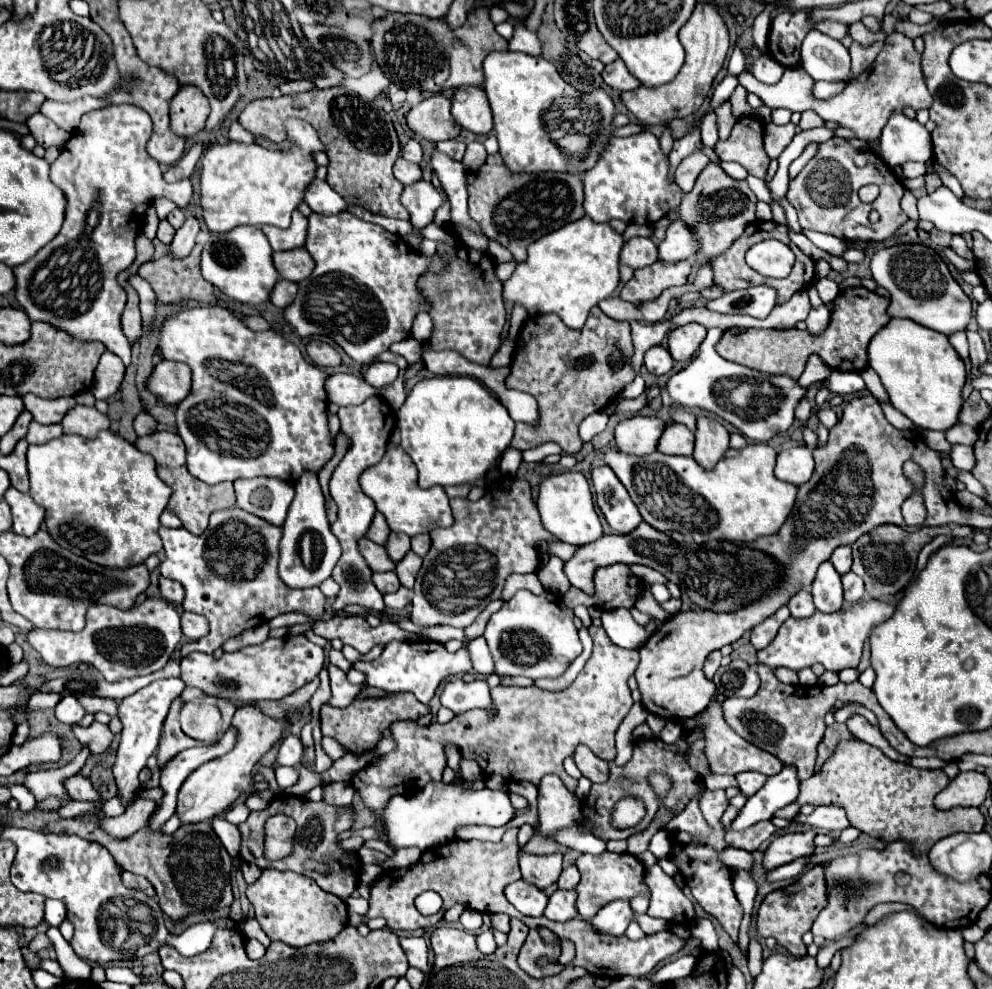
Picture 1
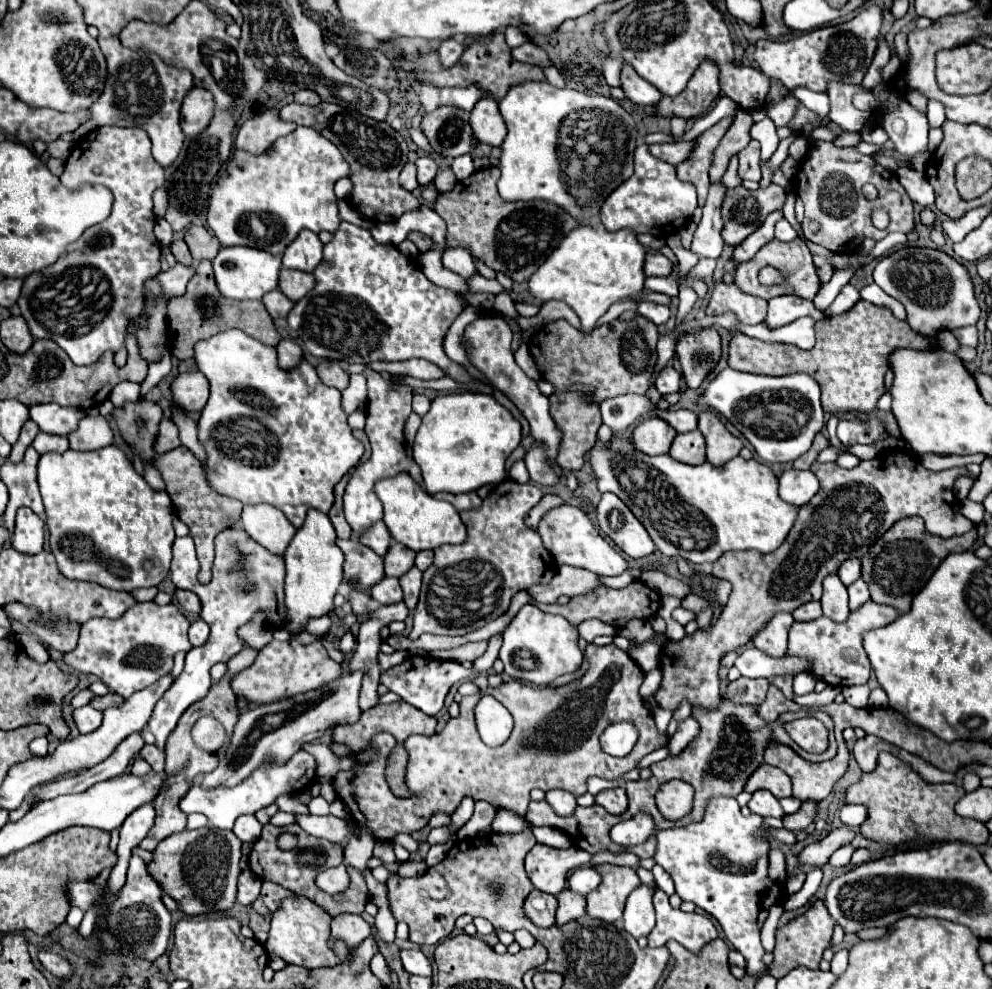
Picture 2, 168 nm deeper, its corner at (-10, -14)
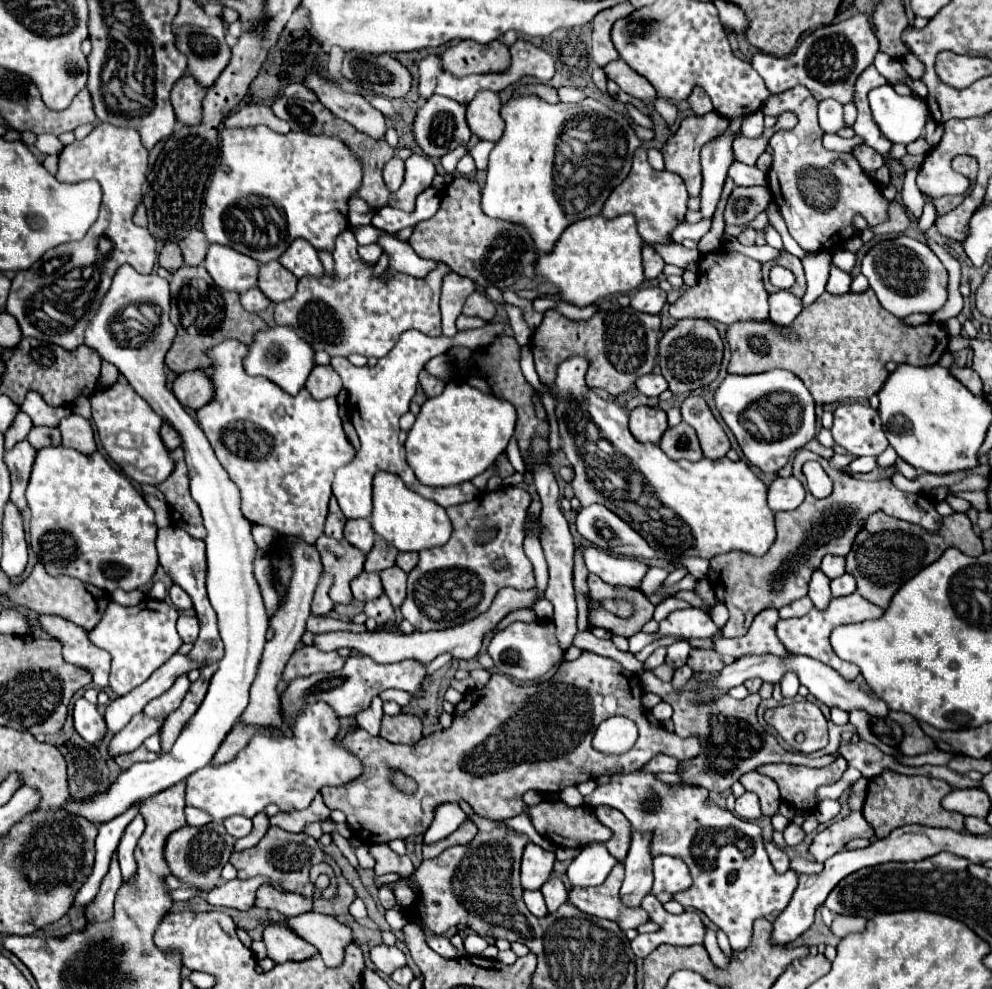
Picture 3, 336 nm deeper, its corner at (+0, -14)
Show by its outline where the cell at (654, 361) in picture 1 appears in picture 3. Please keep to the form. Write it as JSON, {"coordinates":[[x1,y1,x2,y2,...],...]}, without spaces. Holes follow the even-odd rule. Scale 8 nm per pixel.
{"coordinates":[[651,372,651,374,645,374,637,380,637,388,641,394,659,396,661,392,667,390,667,382,665,382,665,378,661,378,659,372]]}

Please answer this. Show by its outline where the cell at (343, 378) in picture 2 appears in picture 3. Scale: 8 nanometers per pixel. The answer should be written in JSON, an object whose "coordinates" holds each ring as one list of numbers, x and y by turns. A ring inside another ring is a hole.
{"coordinates":[[321,364,313,366,313,370,311,370,309,378,307,378,305,388,311,392,311,396,315,400,337,396,343,390,339,374,331,366,321,366]]}

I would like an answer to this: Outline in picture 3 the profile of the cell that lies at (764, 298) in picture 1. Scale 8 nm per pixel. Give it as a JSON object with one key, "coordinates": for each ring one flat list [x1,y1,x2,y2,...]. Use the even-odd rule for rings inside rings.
{"coordinates":[[779,290,779,292,771,294,769,306,771,306,769,320,779,326,789,326,797,318,797,314,803,310,801,300,797,296,793,296,789,290]]}

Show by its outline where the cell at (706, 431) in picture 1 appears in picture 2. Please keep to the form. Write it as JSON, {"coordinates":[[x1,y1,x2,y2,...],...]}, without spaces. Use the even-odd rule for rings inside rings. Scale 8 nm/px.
{"coordinates":[[711,410,699,414,699,430,707,440,707,460,715,466,727,464,743,448,743,442,735,438]]}

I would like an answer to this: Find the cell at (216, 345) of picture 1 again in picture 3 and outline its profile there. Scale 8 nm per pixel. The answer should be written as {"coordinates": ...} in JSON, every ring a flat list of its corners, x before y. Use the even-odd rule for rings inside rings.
{"coordinates":[[231,338,207,350,207,356,211,358,215,396,209,404,197,410,199,426,213,446,217,460,241,492,243,516,253,524,269,526,283,536,301,536,305,542,313,544,323,534,333,474,339,466,349,464,355,458,355,450,343,432,335,398,315,400,307,388,301,388,297,396,291,396,267,378,247,376,243,368,247,354,249,348]]}

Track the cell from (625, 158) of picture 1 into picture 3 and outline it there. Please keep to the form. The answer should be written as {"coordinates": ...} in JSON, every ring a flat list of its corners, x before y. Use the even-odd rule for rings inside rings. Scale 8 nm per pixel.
{"coordinates":[[639,148,633,156,633,166,629,176,625,178,625,182,621,182,621,186,617,186,611,192,601,210,601,216,613,220,623,214,633,214,637,220,637,230,645,242,665,244,673,228,683,222,683,216,687,212,687,200,689,194,679,174,667,170,653,170,647,162,647,150]]}

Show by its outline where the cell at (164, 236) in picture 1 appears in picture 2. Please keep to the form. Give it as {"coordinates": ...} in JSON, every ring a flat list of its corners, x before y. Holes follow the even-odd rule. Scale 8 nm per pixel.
{"coordinates":[[175,240,171,244,171,252,173,252,173,256,179,264,183,264,183,266,193,266,195,264,195,260,191,258,191,252,189,252,189,248,183,240]]}

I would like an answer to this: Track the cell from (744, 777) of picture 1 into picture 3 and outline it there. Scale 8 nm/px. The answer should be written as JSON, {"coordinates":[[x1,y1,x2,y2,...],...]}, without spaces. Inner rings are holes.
{"coordinates":[[745,792,743,796,739,796,737,802,735,802,735,812,741,818,745,818,745,820,757,820,757,818,761,818,763,812,761,812,761,804,759,804,757,794]]}

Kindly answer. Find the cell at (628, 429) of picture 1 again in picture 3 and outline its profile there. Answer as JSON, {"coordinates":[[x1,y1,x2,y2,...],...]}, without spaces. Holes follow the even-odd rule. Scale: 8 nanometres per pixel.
{"coordinates":[[639,406,631,410,629,414,629,430,635,436,637,442,645,444,659,444,661,436,667,430,667,416,661,408,649,408,649,406]]}

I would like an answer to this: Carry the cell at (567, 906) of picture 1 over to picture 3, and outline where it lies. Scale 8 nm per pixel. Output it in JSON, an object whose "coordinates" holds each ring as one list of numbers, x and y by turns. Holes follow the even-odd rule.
{"coordinates":[[551,878,549,882,545,882,543,888,541,888,541,892,545,896,545,902,547,902,547,910,549,912,557,912,559,906,565,904,567,902,567,896,569,896,565,884,559,878]]}

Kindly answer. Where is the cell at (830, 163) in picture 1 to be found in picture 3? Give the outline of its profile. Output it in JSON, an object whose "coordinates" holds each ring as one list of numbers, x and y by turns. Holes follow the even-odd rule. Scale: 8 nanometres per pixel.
{"coordinates":[[795,86,781,92,761,108,763,114,779,118,783,112,795,112,799,122,791,130,777,130,771,140,773,164,767,174,769,190,779,206,789,234,803,250,829,250,835,252,845,246,859,230,853,226,853,216,865,216,869,226,883,224,887,220,889,200,883,196,879,184,871,180,859,166,853,154,831,152,821,144,823,130,817,124,817,100,805,86]]}

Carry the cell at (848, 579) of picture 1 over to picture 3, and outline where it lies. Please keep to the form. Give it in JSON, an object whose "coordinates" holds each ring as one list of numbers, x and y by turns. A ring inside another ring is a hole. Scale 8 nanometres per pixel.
{"coordinates":[[843,574,841,578,831,580,831,592,833,592,833,598,853,594,855,592,855,578,851,574]]}

